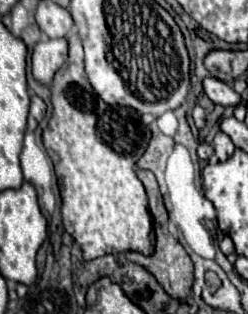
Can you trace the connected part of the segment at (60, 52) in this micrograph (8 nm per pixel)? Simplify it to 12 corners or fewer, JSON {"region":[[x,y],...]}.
{"region":[[47,39],[33,47],[31,67],[49,85],[67,61],[67,39]]}

